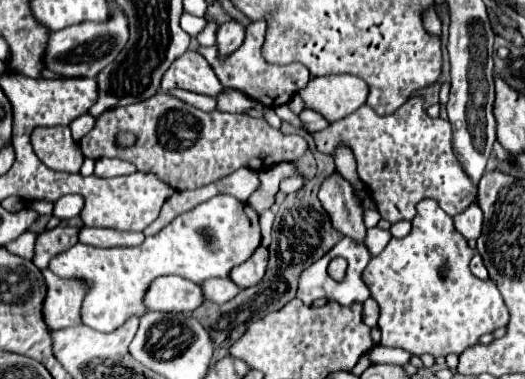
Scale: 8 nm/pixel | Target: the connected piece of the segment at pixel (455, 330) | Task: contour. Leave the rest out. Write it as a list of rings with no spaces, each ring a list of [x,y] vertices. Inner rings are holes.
[[[423,199],[417,205],[417,215],[411,221],[413,229],[403,239],[391,239],[389,245],[371,259],[363,273],[363,281],[371,289],[371,297],[381,307],[379,329],[381,345],[399,347],[411,355],[429,353],[433,357],[445,357],[449,353],[461,353],[465,347],[477,343],[477,339],[493,329],[505,327],[509,323],[509,311],[503,303],[503,297],[493,281],[481,281],[469,271],[469,261],[475,251],[467,245],[465,237],[453,227],[453,219],[441,211],[431,199]],[[447,265],[449,273],[445,279],[439,277],[439,267]]]

